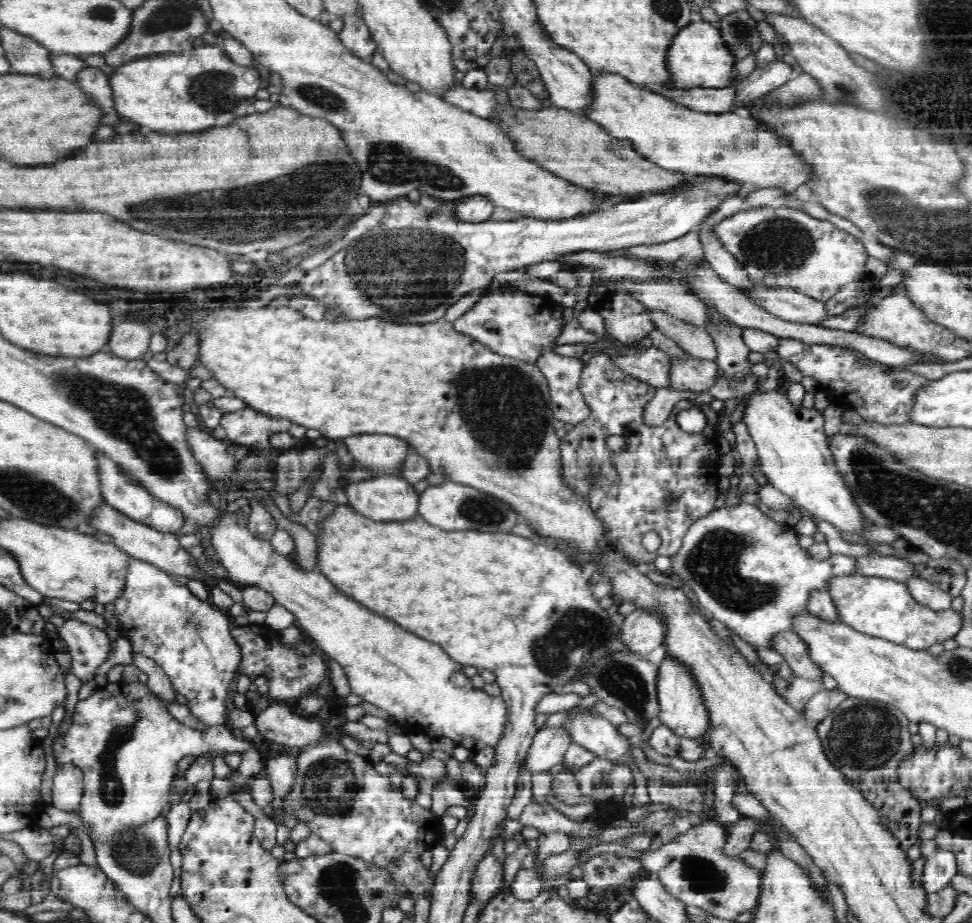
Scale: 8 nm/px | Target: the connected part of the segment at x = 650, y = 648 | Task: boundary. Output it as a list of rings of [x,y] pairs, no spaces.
[[[632,611],[618,630],[618,641],[628,651],[656,663],[663,660],[662,636],[662,621],[646,612]]]

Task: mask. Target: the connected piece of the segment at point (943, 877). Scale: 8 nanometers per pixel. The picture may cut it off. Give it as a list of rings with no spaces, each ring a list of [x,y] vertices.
[[[920,839],[920,857],[924,858],[920,878],[922,890],[927,893],[938,892],[949,885],[956,873],[956,857],[953,852],[938,848],[931,840]]]

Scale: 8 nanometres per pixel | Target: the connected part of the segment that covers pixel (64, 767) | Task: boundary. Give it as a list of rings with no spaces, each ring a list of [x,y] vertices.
[[[57,762],[53,777],[52,804],[64,811],[74,811],[83,797],[83,772],[73,762]]]

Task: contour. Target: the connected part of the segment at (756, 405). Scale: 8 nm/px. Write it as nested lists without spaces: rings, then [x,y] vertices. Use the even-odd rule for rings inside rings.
[[[780,388],[766,392],[752,390],[752,392],[744,392],[744,394],[736,394],[731,397],[740,397],[738,406],[744,408],[741,417],[742,424],[746,425],[746,429],[754,441],[762,470],[770,484],[821,520],[830,522],[840,531],[854,534],[860,528],[863,518],[858,513],[858,509],[854,508],[854,501],[850,501],[850,491],[846,489],[842,477],[838,473],[838,467],[834,464],[834,457],[831,455],[824,433],[823,415],[802,405],[792,404],[787,393],[782,394]]]

